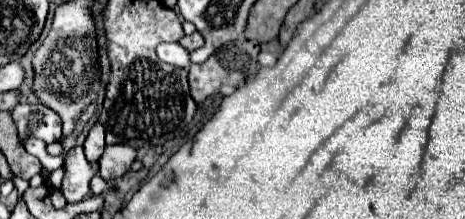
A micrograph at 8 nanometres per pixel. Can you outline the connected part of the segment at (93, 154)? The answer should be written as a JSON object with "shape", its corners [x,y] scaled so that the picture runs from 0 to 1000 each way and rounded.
{"shape":[[[215,566],[198,575],[198,594],[189,603],[189,630],[181,648],[181,694],[185,694],[185,721],[194,740],[211,740],[219,694],[228,676],[228,648],[224,648],[224,584]]]}

